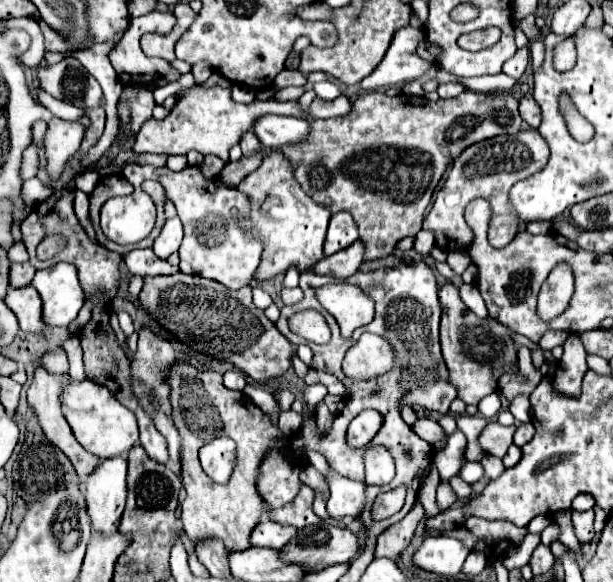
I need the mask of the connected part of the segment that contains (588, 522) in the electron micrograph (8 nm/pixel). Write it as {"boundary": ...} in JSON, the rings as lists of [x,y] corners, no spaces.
{"boundary":[[[572,510],[572,524],[574,524],[576,538],[582,544],[586,544],[594,538],[594,510],[586,510],[586,512]]]}

